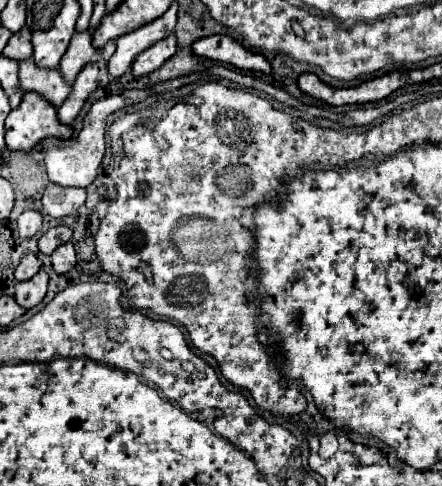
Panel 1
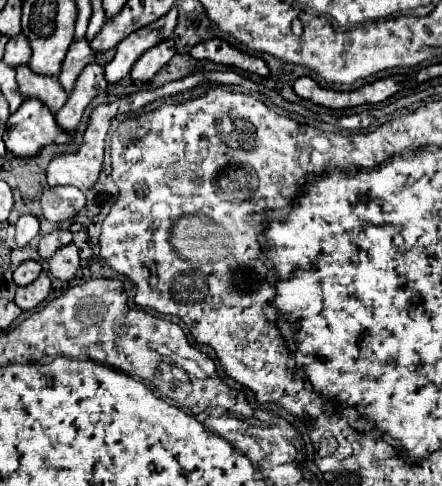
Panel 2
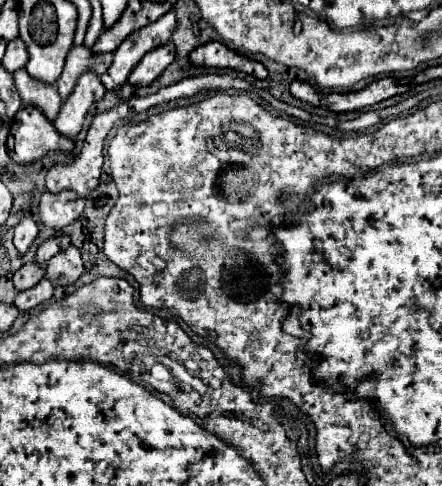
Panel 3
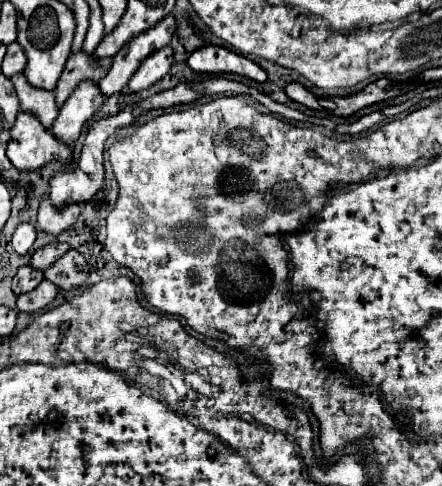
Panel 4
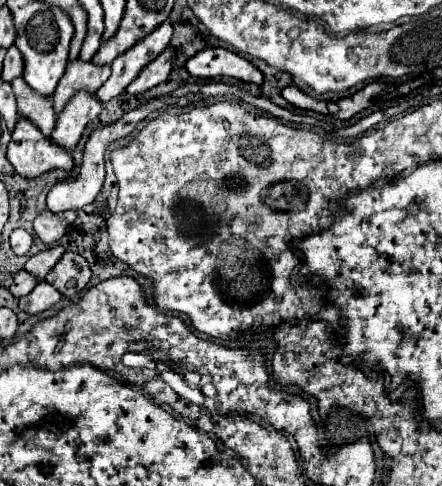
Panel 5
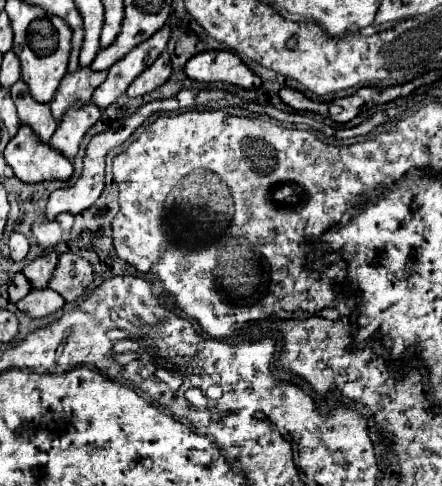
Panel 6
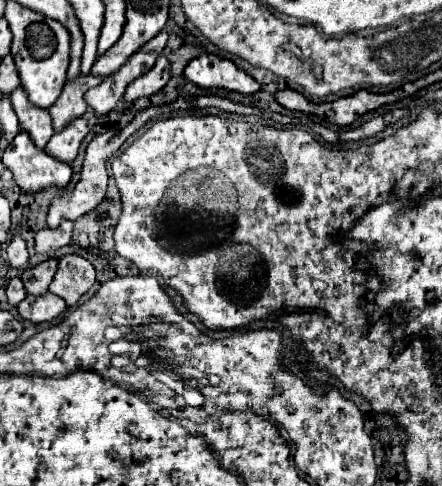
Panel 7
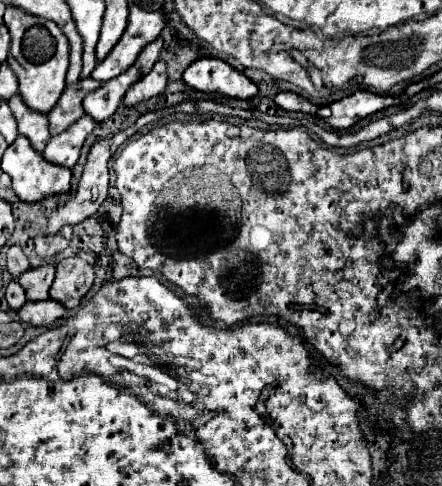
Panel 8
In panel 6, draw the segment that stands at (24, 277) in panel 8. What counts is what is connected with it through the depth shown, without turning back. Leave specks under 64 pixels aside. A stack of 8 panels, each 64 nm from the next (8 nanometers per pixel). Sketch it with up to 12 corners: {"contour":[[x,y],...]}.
{"contour":[[58,252],[26,262],[24,276],[32,288],[46,288]]}

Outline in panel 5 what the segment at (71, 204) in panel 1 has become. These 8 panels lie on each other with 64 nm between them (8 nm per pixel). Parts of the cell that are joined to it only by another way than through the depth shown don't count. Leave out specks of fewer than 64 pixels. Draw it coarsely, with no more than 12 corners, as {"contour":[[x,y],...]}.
{"contour":[[44,210],[34,232],[46,244],[58,242],[76,220],[72,210]]}

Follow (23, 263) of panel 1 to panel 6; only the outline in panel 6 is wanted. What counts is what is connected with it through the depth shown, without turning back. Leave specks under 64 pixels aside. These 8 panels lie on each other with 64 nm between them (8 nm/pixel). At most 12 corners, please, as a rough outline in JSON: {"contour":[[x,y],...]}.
{"contour":[[22,272],[14,276],[8,294],[12,302],[24,298],[32,286]]}

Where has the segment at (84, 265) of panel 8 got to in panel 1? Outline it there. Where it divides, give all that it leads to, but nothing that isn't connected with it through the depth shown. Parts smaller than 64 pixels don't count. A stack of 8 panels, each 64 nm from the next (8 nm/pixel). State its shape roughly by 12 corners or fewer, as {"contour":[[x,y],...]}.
{"contour":[[72,242],[56,248],[52,268],[58,274],[76,266]]}

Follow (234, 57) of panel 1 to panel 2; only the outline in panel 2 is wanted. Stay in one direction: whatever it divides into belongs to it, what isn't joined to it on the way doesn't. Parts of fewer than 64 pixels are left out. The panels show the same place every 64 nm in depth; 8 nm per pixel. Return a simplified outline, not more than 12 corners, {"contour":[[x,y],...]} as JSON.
{"contour":[[220,38],[196,44],[198,60],[234,66],[268,76],[262,58],[230,46]]}

